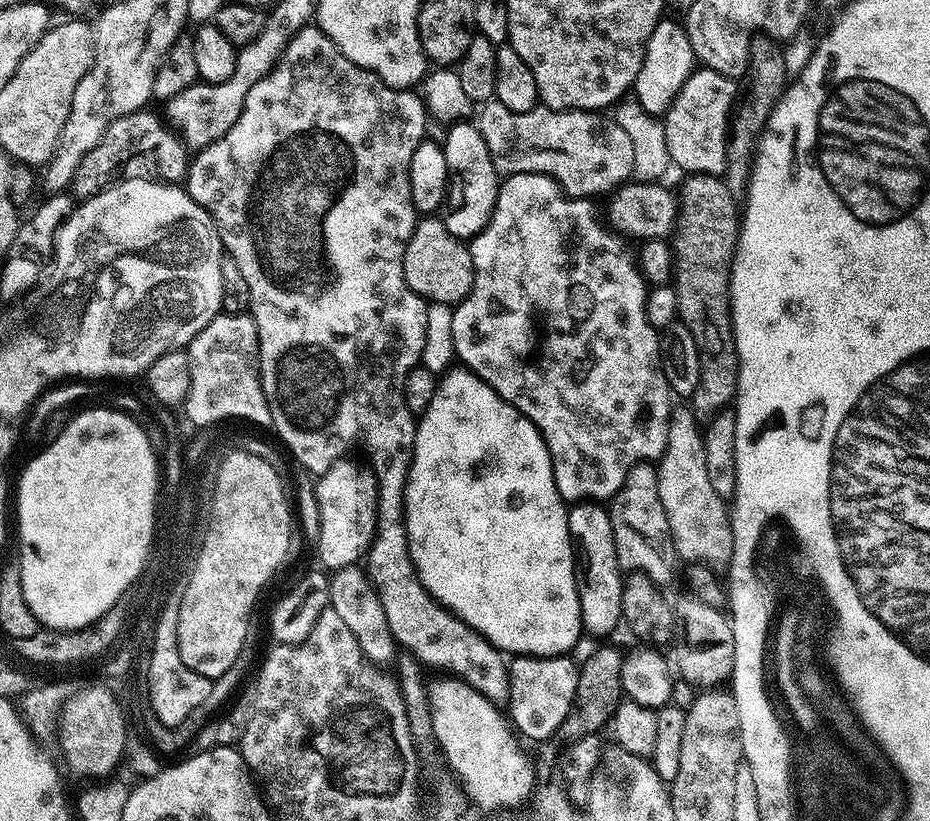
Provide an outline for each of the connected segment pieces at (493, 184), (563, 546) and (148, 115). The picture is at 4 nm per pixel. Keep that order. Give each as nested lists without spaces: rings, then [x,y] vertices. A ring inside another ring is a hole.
[[[460,122],[449,127],[447,132],[448,137],[442,140],[444,157],[448,163],[446,211],[442,219],[451,236],[468,242],[488,225],[502,180],[492,164],[492,155],[488,152],[486,142],[480,137],[479,127],[472,125],[471,128],[468,122]]]
[[[467,367],[464,368],[456,368],[452,373],[449,371],[447,375],[443,377],[443,380],[437,387],[434,398],[430,402],[430,406],[419,417],[416,425],[416,445],[412,448],[412,463],[406,477],[406,487],[402,493],[402,516],[406,521],[406,531],[408,533],[408,555],[412,558],[412,567],[416,569],[416,574],[420,577],[420,581],[422,582],[424,589],[433,596],[436,603],[439,604],[441,608],[447,609],[456,619],[465,624],[467,628],[475,631],[477,635],[489,640],[495,648],[500,649],[501,653],[509,654],[508,652],[512,652],[511,654],[515,654],[516,656],[539,656],[541,658],[563,657],[565,654],[571,653],[573,649],[575,649],[576,643],[579,642],[582,635],[582,621],[580,619],[580,589],[578,587],[578,556],[574,551],[572,531],[568,525],[569,509],[566,507],[566,501],[564,497],[561,496],[558,486],[556,485],[556,479],[554,478],[552,456],[548,453],[548,447],[546,446],[544,437],[540,435],[539,428],[527,420],[527,418],[524,417],[517,408],[514,408],[511,404],[505,402],[504,399],[502,399],[502,397],[500,397],[500,395],[496,393],[488,383],[481,380],[475,372],[469,370]]]
[[[148,111],[134,112],[113,121],[108,131],[104,133],[104,137],[101,138],[100,144],[94,146],[94,150],[90,150],[86,158],[82,158],[70,185],[70,192],[77,196],[75,198],[77,201],[83,202],[92,196],[97,196],[113,183],[112,175],[119,170],[120,164],[124,168],[132,168],[147,152],[152,152],[152,160],[156,163],[157,170],[161,172],[159,175],[165,181],[176,182],[179,181],[179,176],[181,179],[185,175],[185,163],[182,164],[173,142],[166,133],[156,128],[160,120],[154,113]]]

